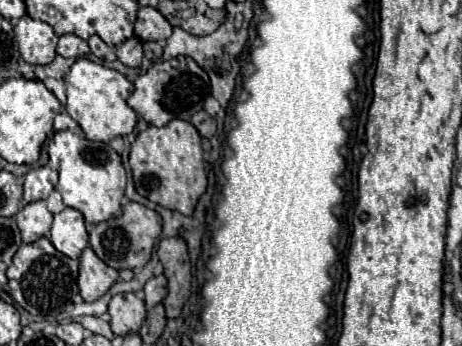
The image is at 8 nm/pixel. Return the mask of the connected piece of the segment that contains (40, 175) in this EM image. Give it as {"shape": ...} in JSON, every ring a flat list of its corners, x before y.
{"shape":[[37,167,25,175,25,185,23,185,25,187,25,195,23,195,25,203,33,203,33,201,41,201,41,199,49,197,49,193,53,191,49,173,51,173,51,169]]}

